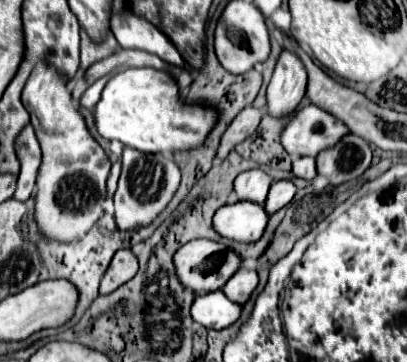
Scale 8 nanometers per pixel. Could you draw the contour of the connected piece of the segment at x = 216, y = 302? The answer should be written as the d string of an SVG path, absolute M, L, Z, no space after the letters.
M220 290L196 296L192 304L192 318L212 330L224 330L240 318L242 306L228 300Z

